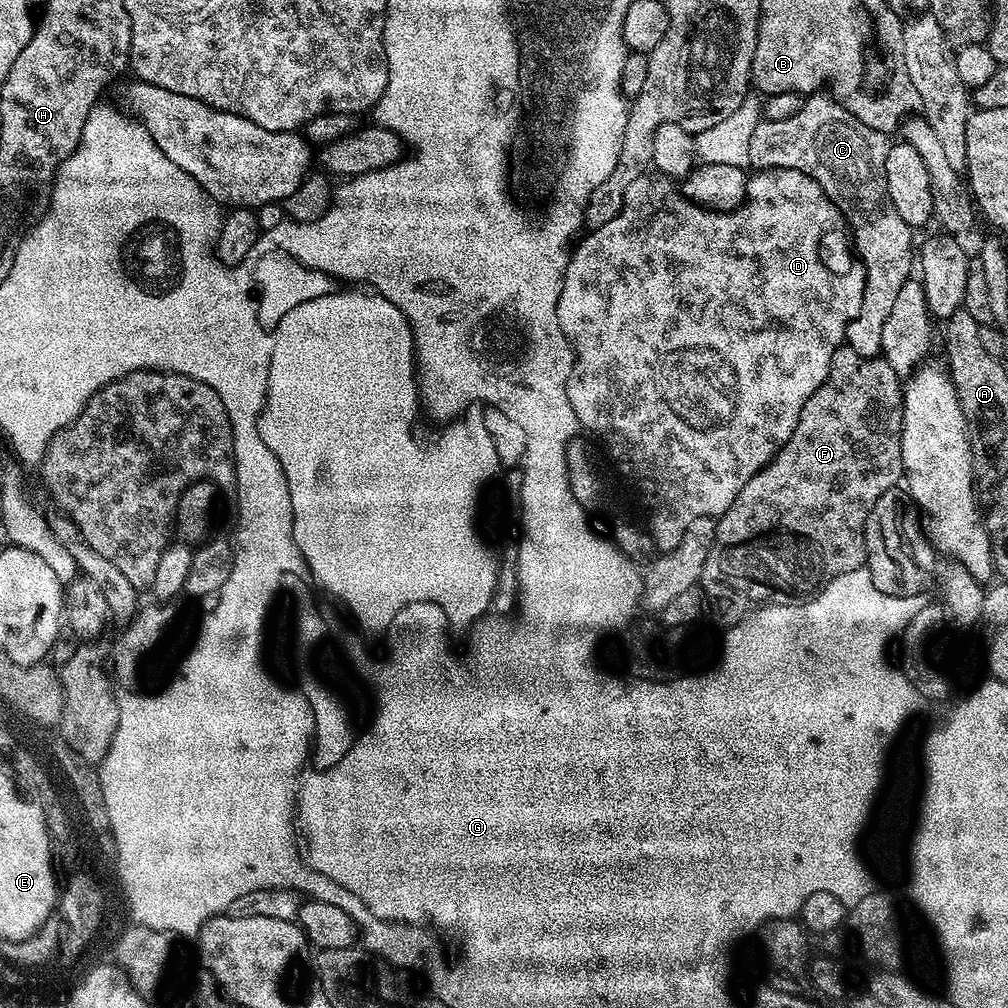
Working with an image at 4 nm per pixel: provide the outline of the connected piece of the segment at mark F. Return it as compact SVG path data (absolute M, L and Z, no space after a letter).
M848 347L837 348L834 358L830 358L828 376L822 382L822 386L818 386L818 390L814 390L814 394L810 394L806 406L802 406L802 410L798 414L798 422L794 426L794 434L790 434L790 438L777 450L772 461L762 470L758 470L758 474L754 474L754 478L750 478L750 482L746 482L746 486L742 486L742 490L738 490L738 498L734 498L734 502L730 502L730 510L726 510L716 520L716 541L710 547L710 552L706 555L705 560L708 564L708 572L716 572L716 576L720 576L719 584L723 580L728 580L728 584L732 584L732 588L740 588L740 592L748 592L748 596L760 596L760 600L765 604L771 604L773 600L784 600L784 592L788 592L788 596L796 596L796 592L808 592L808 588L812 588L812 584L816 584L821 589L834 577L846 574L855 568L865 567L868 559L864 541L866 518L870 514L874 502L878 502L878 498L882 498L882 494L893 491L902 480L900 466L901 377L896 375L894 366L890 366L890 362L886 362L883 355L863 356L862 353L855 352L854 349Z

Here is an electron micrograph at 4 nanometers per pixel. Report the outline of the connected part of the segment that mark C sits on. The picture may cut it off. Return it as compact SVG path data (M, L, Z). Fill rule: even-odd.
M828 94L809 95L805 99L801 109L798 110L798 114L794 114L792 118L787 118L786 121L761 119L759 126L754 130L754 134L750 134L750 165L756 170L771 170L774 168L793 168L794 170L798 170L802 174L814 178L818 182L818 186L822 186L824 193L834 202L834 206L838 206L838 210L844 215L844 223L850 233L850 240L854 245L854 251L864 264L864 297L862 298L862 310L856 315L854 324L855 327L878 330L886 322L886 318L890 314L890 306L894 306L894 298L898 298L898 290L902 290L904 283L913 275L914 244L912 248L912 236L914 236L914 229L906 222L902 222L902 218L898 214L898 210L894 210L894 202L890 202L890 194L886 190L886 154L888 153L888 145L890 143L889 137L883 132L879 132L862 122L858 122L858 118L854 118L854 114L847 112L835 98L831 95L824 95Z

